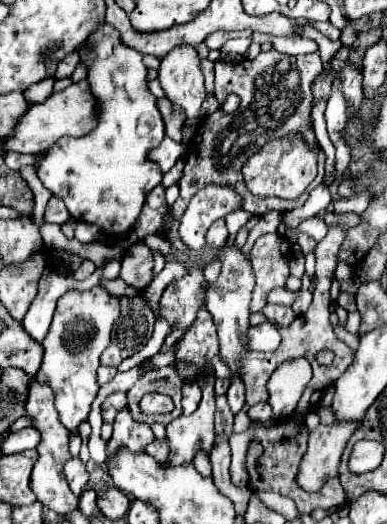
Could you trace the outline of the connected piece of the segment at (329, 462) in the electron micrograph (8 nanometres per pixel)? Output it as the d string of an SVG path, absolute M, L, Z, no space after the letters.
M360 423L318 425L308 439L308 451L302 457L298 485L304 491L318 491L328 477L338 473L338 463L350 435Z

